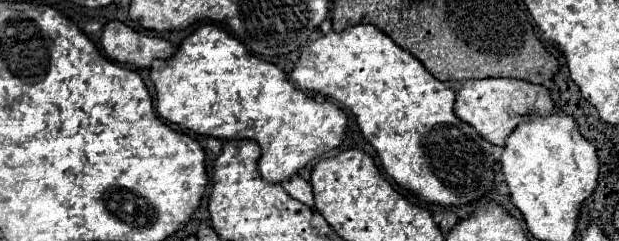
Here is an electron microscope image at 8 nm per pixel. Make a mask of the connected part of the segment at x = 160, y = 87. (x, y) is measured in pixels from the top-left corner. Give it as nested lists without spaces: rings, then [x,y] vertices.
[[[202,25],[190,33],[170,59],[154,59],[150,67],[150,79],[156,87],[158,113],[184,129],[200,135],[218,137],[222,141],[240,137],[252,139],[260,145],[262,155],[258,159],[258,171],[264,181],[282,183],[314,157],[338,147],[346,133],[346,115],[332,101],[316,101],[308,93],[290,83],[280,67],[256,57],[236,37],[216,25]]]

